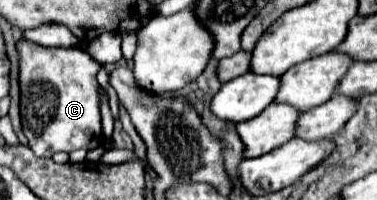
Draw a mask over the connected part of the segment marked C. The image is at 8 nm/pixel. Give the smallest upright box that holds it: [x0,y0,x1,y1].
[18,41,104,157]

